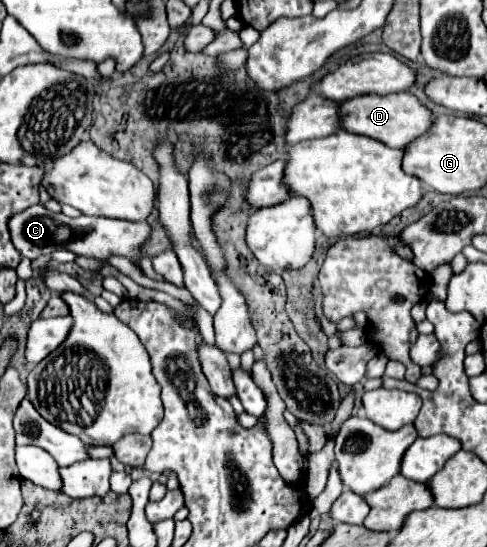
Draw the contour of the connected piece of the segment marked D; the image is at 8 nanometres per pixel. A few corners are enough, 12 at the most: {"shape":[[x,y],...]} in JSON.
{"shape":[[409,92],[361,94],[339,106],[339,124],[391,148],[431,126]]}

